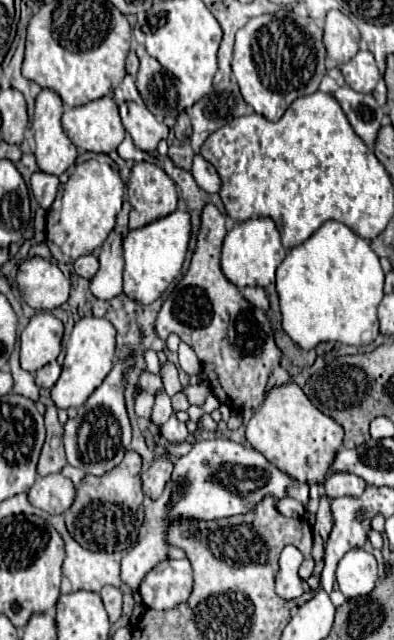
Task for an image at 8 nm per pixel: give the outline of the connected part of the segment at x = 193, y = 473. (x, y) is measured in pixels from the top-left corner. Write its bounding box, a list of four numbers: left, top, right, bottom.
[121,438,293,592]

